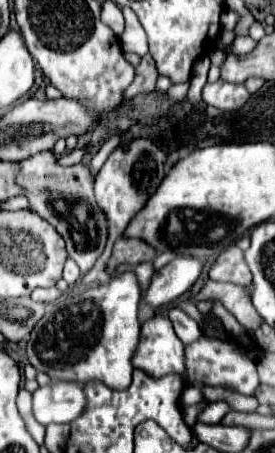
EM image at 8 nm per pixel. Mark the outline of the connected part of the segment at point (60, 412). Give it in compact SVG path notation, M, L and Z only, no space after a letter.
M51 380L47 386L41 386L33 392L33 414L35 418L47 426L49 422L53 424L71 424L73 420L77 420L83 412L87 410L87 396L85 396L85 390L83 390L83 384L79 382L67 382L67 380Z

